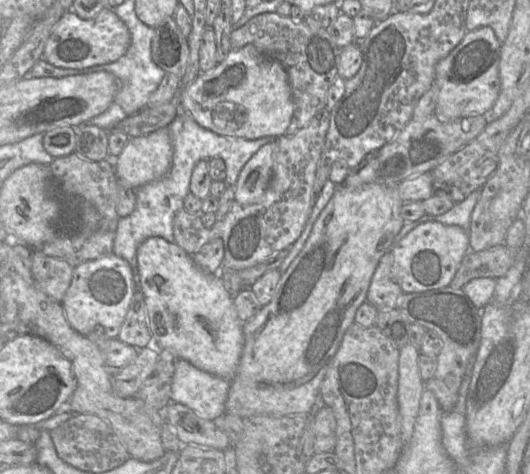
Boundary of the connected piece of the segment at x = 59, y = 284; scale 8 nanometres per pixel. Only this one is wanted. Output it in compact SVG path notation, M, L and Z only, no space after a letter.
M32 252L31 272L38 287L56 302L62 302L68 290L74 267L67 262Z

